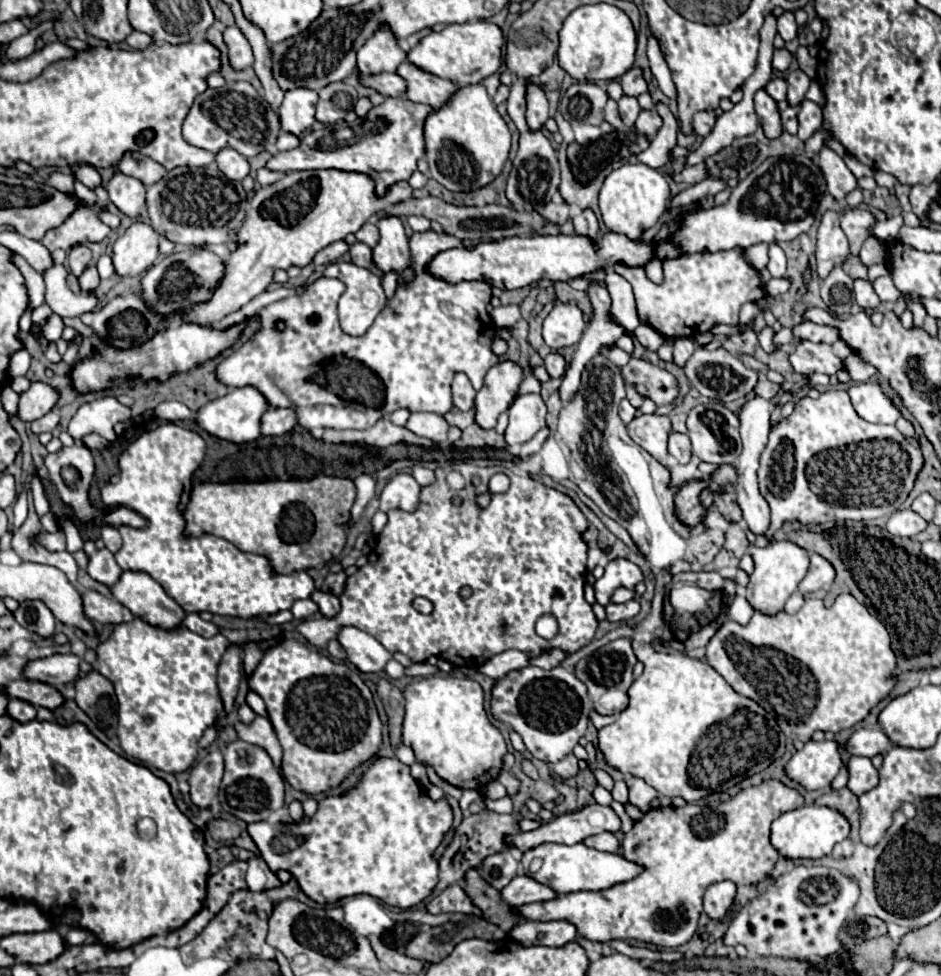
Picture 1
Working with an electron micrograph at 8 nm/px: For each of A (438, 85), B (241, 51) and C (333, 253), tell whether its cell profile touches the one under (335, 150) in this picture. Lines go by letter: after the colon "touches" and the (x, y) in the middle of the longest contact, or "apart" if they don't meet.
A: touches (420, 102)
B: apart
C: apart

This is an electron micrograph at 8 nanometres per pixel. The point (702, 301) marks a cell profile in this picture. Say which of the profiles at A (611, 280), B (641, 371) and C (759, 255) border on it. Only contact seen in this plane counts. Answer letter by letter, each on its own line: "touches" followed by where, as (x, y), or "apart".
A: touches (624, 279)
B: apart
C: touches (749, 262)

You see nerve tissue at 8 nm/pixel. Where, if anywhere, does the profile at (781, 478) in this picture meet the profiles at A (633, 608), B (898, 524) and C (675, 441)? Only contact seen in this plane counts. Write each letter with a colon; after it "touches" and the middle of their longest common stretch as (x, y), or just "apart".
A: apart
B: touches (894, 512)
C: apart

